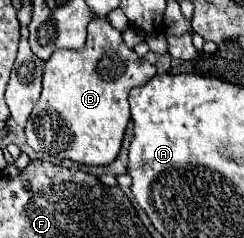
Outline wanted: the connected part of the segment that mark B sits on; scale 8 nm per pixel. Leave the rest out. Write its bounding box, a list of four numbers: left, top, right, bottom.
[25,17,157,165]

